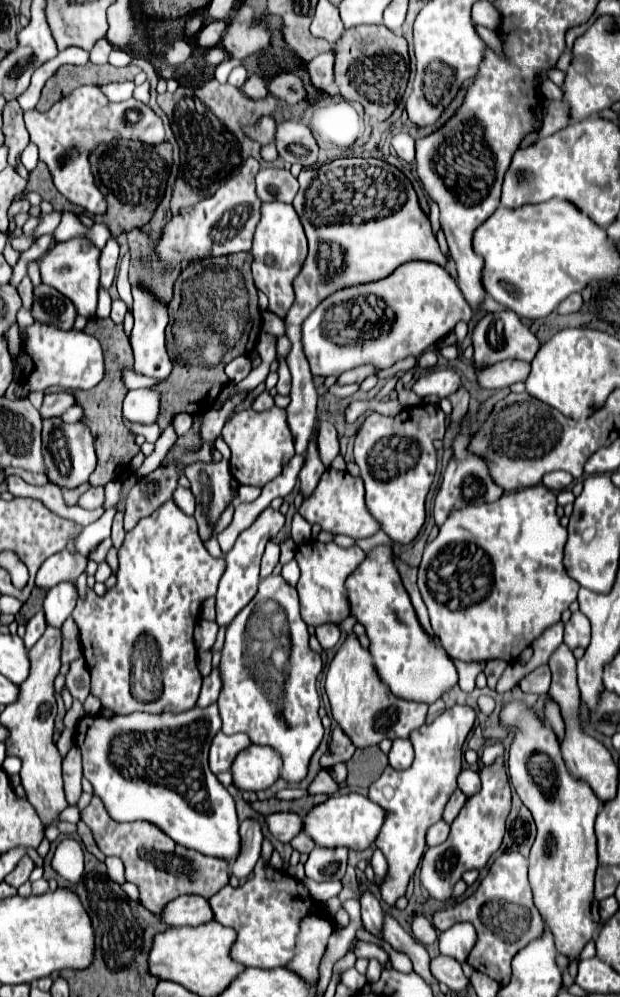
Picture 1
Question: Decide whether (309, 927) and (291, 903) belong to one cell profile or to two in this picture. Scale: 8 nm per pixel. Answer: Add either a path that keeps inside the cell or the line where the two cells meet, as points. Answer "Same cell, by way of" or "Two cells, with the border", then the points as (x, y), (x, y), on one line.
Two cells, with the border (284, 967), (296, 953), (298, 922), (301, 922), (303, 917), (320, 913)

